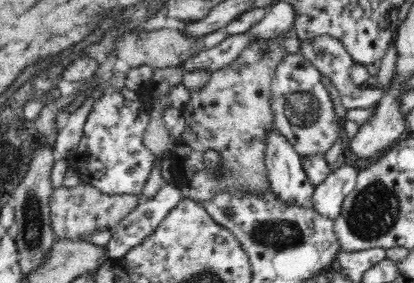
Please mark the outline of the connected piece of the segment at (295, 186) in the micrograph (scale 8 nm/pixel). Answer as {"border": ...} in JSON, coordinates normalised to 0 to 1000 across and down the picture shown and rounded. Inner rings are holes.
{"border":[[[669,456],[647,463],[640,594],[652,675],[705,724],[749,724],[761,657],[746,640],[727,555]]]}

